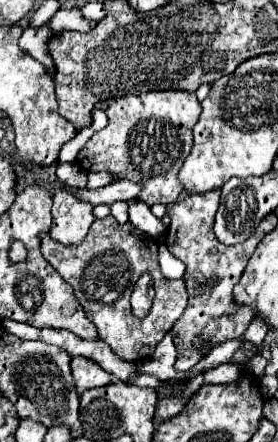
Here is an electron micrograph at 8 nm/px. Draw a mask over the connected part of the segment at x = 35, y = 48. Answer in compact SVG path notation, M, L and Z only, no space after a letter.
M50 23L42 25L42 27L26 27L22 37L20 37L20 47L30 53L36 61L44 63L44 67L56 75L56 65L48 53L48 41L52 37L52 29L50 29Z

